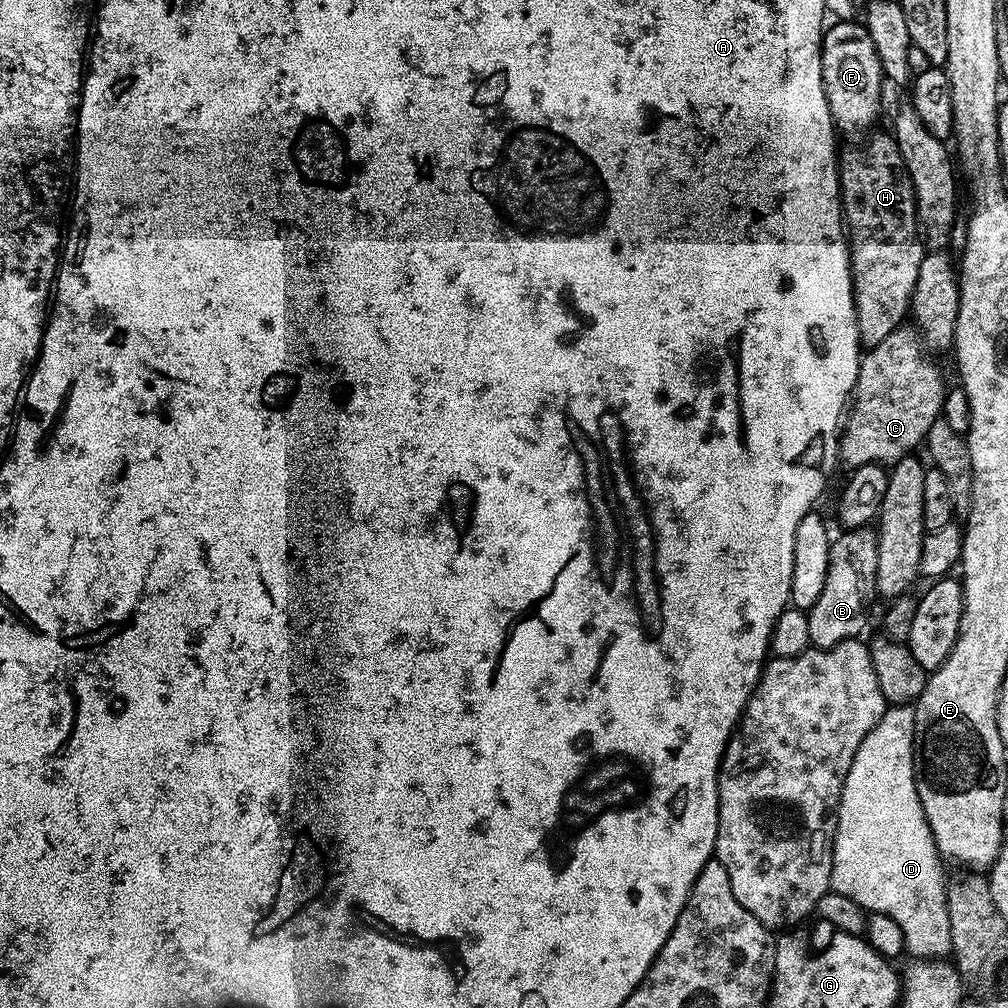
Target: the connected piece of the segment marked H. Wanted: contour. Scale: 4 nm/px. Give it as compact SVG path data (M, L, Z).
M880 132L877 136L869 135L861 148L856 148L853 152L848 152L839 157L840 166L840 206L844 217L844 227L848 238L848 257L852 263L852 293L854 294L854 306L856 307L856 317L858 318L858 330L860 331L860 343L865 349L878 346L882 338L886 338L894 329L901 327L905 323L912 306L912 295L914 294L914 282L918 282L918 266L922 266L922 258L926 251L925 241L922 239L920 222L916 219L916 195L912 189L912 179L906 170L906 162L902 158L902 150L898 150L898 142L895 135Z

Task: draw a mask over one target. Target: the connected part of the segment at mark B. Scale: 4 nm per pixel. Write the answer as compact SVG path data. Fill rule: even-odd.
M871 527L841 531L830 546L830 568L822 595L812 608L807 609L810 622L810 645L813 648L833 648L847 640L863 637L868 624L868 607L877 595L878 542Z

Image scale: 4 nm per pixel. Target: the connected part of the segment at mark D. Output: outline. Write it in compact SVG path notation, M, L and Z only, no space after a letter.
M894 704L885 707L880 721L872 727L870 734L866 734L866 738L862 738L862 742L854 754L854 762L846 774L846 782L840 795L840 807L836 813L836 839L832 842L832 883L830 888L831 891L842 894L854 902L858 902L858 906L867 910L869 913L889 915L901 927L907 955L912 958L930 960L933 958L947 957L951 953L952 943L950 942L948 893L946 891L946 879L944 880L943 866L945 867L945 865L942 863L940 851L936 849L936 843L932 837L930 826L926 822L926 814L922 810L922 802L918 798L918 790L916 789L916 771L914 770L914 758L912 757L915 729L915 707L907 704Z

